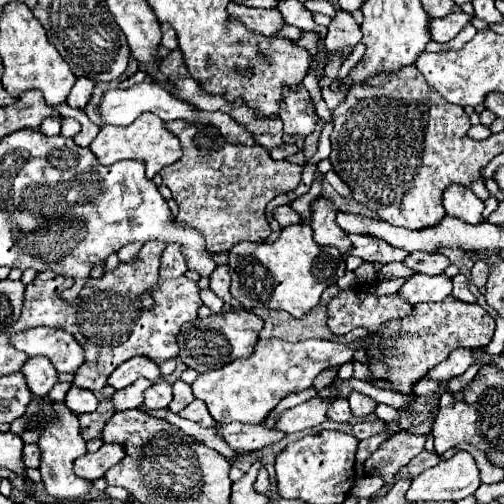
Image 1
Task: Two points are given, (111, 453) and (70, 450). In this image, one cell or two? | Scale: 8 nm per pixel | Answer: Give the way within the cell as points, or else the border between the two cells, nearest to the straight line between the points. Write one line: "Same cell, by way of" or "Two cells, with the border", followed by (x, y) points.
Two cells, with the border (87, 452), (87, 454), (80, 456), (74, 462), (73, 469), (80, 478), (93, 481)

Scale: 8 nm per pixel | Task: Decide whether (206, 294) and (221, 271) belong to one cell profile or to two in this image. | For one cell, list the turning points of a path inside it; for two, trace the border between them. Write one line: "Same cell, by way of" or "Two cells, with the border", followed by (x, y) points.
Two cells, with the border (210, 287), (210, 290), (212, 290), (212, 292), (214, 292), (214, 294), (216, 294), (218, 298), (221, 298), (225, 303)

